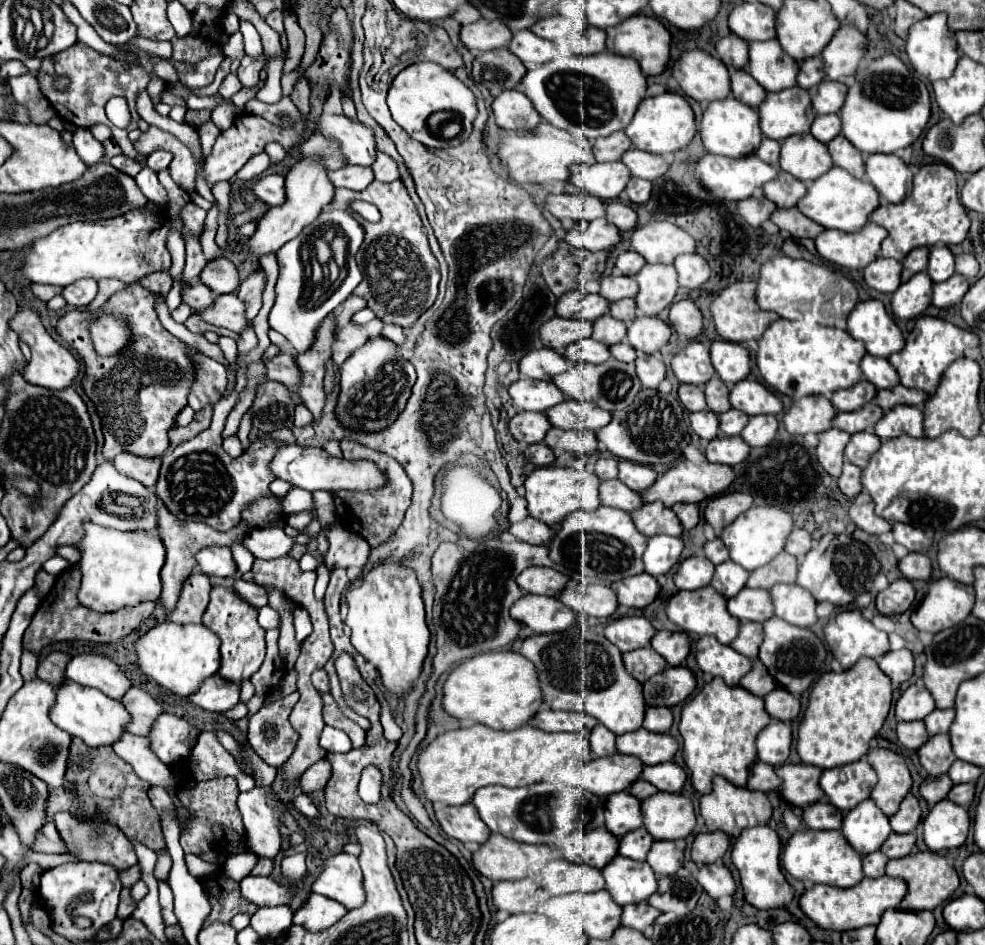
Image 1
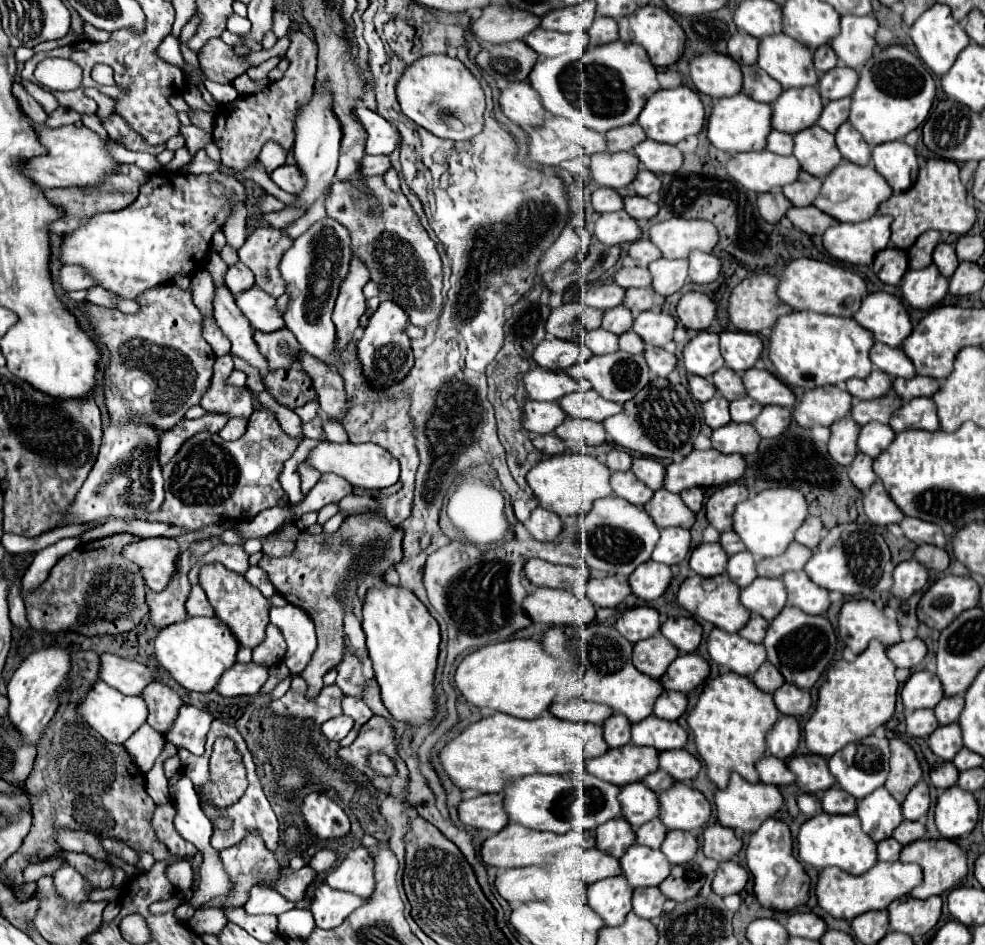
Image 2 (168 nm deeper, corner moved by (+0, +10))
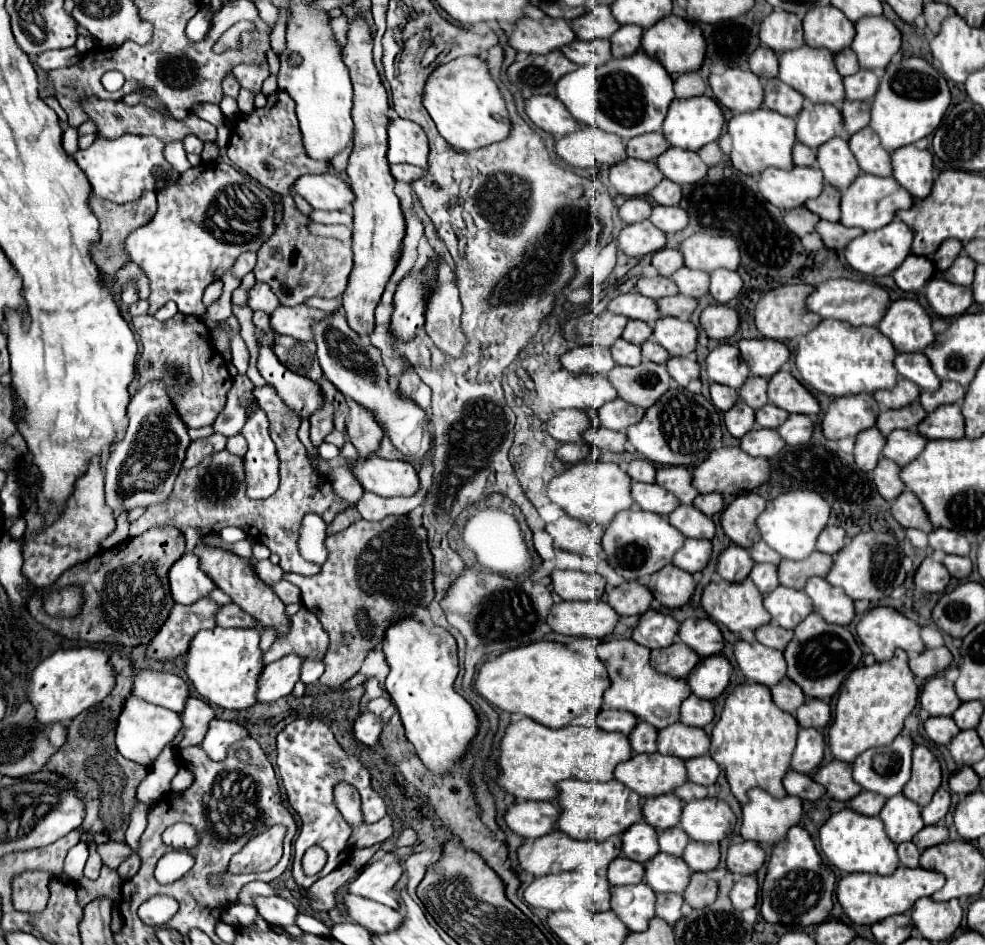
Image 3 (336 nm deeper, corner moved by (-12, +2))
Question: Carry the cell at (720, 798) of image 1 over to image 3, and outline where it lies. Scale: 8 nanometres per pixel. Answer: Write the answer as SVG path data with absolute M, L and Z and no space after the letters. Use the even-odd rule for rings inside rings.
M761 788L747 792L749 802L743 804L741 836L759 844L777 844L785 838L787 830L801 820L801 798L785 796L773 798Z

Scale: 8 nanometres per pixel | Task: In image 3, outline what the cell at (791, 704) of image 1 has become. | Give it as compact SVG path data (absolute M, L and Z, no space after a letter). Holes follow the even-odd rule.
M807 698L795 712L799 726L803 728L823 728L831 718L831 708L819 698Z

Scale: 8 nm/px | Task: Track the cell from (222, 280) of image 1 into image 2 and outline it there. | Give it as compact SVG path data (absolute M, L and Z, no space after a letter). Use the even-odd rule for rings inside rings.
M237 262L235 266L231 266L227 270L225 284L233 294L241 294L241 292L245 292L245 290L255 286L255 278L253 278L253 272L249 272L249 268L245 264Z

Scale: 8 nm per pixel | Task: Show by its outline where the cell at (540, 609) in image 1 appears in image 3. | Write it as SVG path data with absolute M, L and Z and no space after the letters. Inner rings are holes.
M599 600L599 602L559 602L551 608L547 624L553 632L565 636L591 636L605 638L613 632L617 624L617 612Z

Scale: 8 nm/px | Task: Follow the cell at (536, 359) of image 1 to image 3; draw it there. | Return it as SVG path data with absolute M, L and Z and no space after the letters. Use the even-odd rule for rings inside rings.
M579 346L567 350L561 358L561 368L567 372L585 372L585 374L607 374L615 364L609 348L601 346Z

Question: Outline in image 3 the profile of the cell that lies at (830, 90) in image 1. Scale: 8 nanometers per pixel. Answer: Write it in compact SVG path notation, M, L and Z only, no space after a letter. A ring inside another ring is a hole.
M859 70L857 74L843 78L843 84L847 100L869 100L877 92L879 78L871 70Z

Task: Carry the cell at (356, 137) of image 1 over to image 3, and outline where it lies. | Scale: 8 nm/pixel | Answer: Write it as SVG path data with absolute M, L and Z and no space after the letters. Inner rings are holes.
M393 116L389 122L389 150L387 150L387 160L393 162L407 162L413 166L427 166L427 136L425 132L399 116Z

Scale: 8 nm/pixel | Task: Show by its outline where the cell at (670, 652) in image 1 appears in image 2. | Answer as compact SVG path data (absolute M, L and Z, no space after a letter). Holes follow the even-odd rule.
M667 618L661 626L661 634L669 638L679 652L695 652L703 638L703 628L695 618Z

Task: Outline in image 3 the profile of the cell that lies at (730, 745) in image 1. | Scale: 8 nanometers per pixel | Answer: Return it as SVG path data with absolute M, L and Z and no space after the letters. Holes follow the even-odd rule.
M739 684L735 686L723 706L721 718L717 720L711 734L711 758L725 770L727 782L733 796L745 804L749 788L763 788L775 798L787 796L781 780L789 770L791 752L799 724L793 714L779 710L773 704L771 690L761 684Z

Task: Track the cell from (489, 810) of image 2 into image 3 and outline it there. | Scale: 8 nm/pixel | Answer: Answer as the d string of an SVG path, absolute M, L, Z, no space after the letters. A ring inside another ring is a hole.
M515 802L507 808L503 820L517 836L537 838L553 830L557 808L553 802Z

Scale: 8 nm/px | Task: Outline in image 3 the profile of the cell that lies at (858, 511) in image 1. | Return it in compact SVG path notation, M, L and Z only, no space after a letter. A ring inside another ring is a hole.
M907 488L895 498L895 502L891 504L891 516L903 526L903 528L917 528L923 532L931 532L933 526L923 510L923 506L919 504L917 496L913 492L909 492Z

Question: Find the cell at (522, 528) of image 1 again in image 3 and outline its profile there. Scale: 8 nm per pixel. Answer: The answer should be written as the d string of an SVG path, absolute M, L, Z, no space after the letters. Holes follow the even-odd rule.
M563 516L553 524L547 524L545 530L553 538L553 546L567 552L581 552L589 542L589 526L577 518Z

